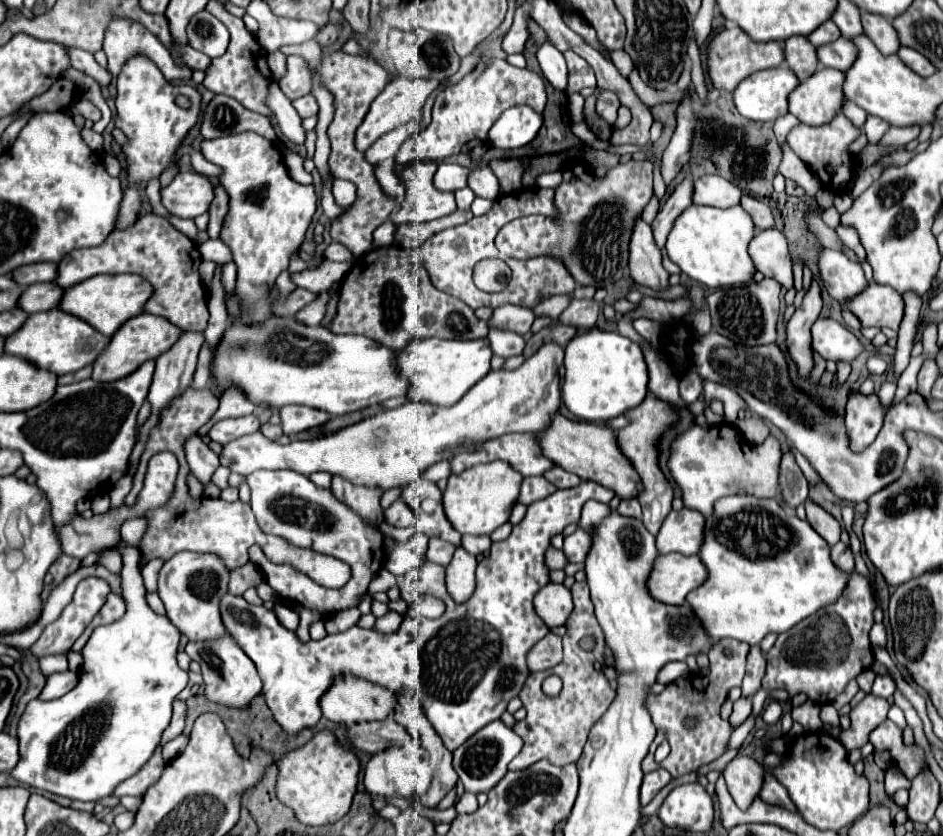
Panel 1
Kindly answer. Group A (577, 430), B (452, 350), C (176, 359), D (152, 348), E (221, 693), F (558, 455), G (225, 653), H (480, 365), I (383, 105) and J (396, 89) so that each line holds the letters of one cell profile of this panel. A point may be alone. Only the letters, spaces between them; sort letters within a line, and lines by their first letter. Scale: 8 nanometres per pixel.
A F
B H
C
D
E G
I J

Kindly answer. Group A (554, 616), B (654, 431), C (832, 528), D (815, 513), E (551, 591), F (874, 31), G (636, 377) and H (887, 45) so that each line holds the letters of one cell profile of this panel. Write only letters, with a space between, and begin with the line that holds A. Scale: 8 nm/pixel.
A E
B
C D
F H
G

